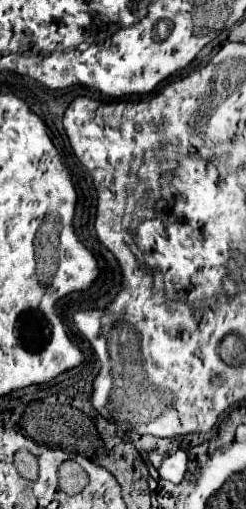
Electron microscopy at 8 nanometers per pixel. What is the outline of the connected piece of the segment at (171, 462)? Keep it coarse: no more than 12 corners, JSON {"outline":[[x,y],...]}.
{"outline":[[183,450],[167,456],[159,468],[161,478],[179,484],[187,472]]}

